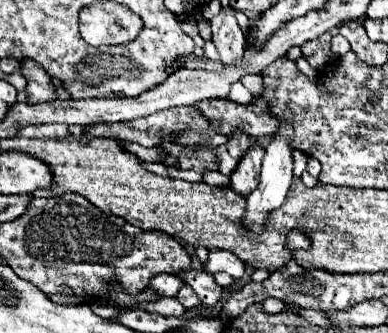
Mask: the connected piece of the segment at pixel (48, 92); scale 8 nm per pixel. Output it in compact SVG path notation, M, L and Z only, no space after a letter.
M21 61L21 75L27 79L27 93L31 103L47 103L57 99L55 85L51 83L51 75L47 75L47 71L41 65L39 67L31 63L25 65Z

